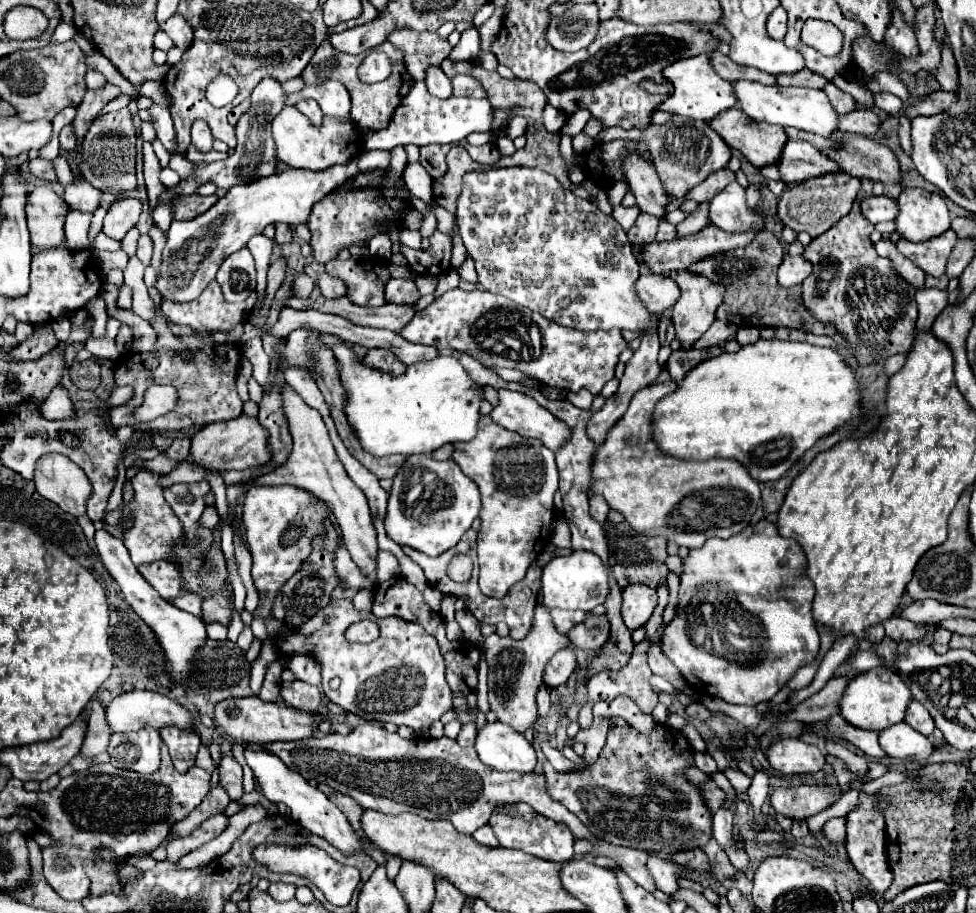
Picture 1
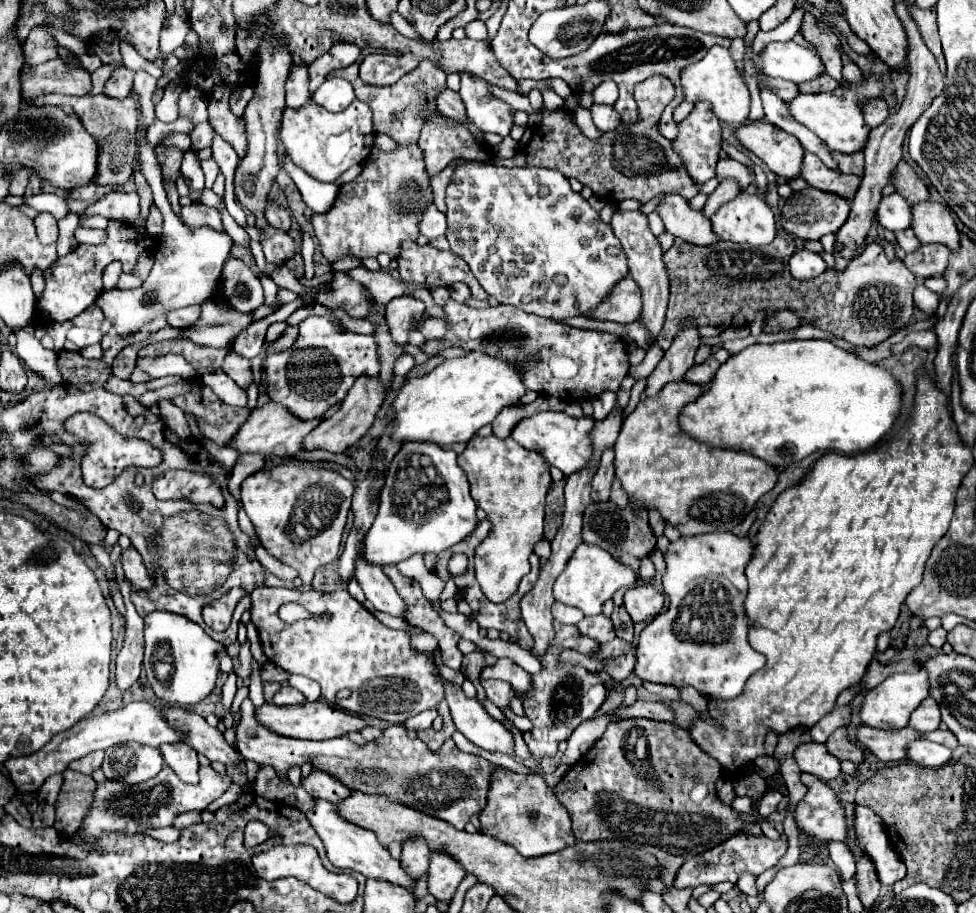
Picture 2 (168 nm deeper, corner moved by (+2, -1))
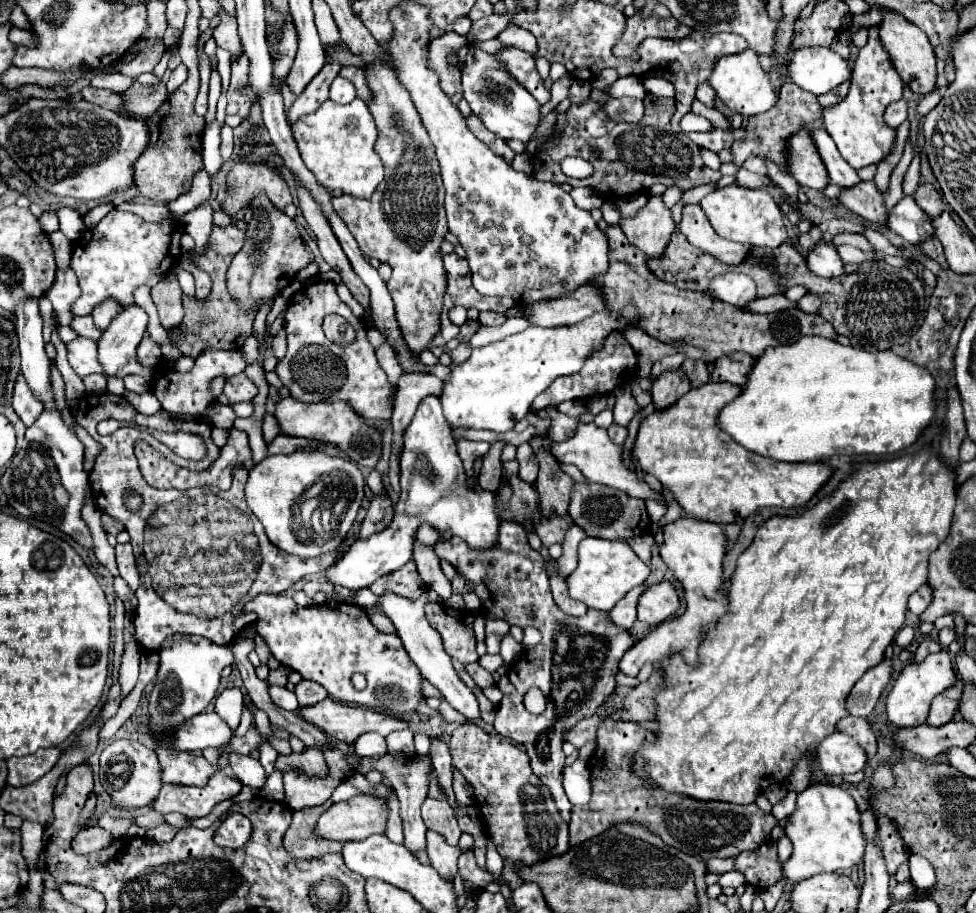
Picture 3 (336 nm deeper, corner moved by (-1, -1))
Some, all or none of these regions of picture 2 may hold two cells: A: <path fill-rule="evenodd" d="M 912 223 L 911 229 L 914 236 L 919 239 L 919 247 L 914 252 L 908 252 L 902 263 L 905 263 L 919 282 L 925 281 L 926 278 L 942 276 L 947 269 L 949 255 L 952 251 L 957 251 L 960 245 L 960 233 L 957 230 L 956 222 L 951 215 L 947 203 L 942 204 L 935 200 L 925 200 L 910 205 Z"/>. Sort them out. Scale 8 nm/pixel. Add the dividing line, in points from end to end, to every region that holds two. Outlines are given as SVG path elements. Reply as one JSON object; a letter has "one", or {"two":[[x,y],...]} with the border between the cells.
{"A":{"two":[[920,244],[929,242],[943,243],[951,251]]}}

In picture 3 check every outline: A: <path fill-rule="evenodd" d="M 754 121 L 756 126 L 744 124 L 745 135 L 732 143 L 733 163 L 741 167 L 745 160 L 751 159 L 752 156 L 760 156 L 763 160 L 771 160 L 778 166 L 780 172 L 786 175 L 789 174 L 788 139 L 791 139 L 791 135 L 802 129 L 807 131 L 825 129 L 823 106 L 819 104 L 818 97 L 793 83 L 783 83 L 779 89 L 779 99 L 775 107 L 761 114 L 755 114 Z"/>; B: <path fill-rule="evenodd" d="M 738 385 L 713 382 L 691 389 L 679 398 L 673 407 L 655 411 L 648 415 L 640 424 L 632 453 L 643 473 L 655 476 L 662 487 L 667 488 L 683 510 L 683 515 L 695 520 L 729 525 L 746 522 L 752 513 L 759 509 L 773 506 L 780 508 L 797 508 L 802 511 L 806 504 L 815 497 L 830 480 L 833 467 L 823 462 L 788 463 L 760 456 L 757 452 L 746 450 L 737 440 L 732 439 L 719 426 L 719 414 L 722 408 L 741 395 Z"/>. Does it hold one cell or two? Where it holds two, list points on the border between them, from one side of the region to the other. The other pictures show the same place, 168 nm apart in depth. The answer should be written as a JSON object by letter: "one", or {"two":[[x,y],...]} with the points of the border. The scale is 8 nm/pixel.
{"A":"one","B":"one"}

